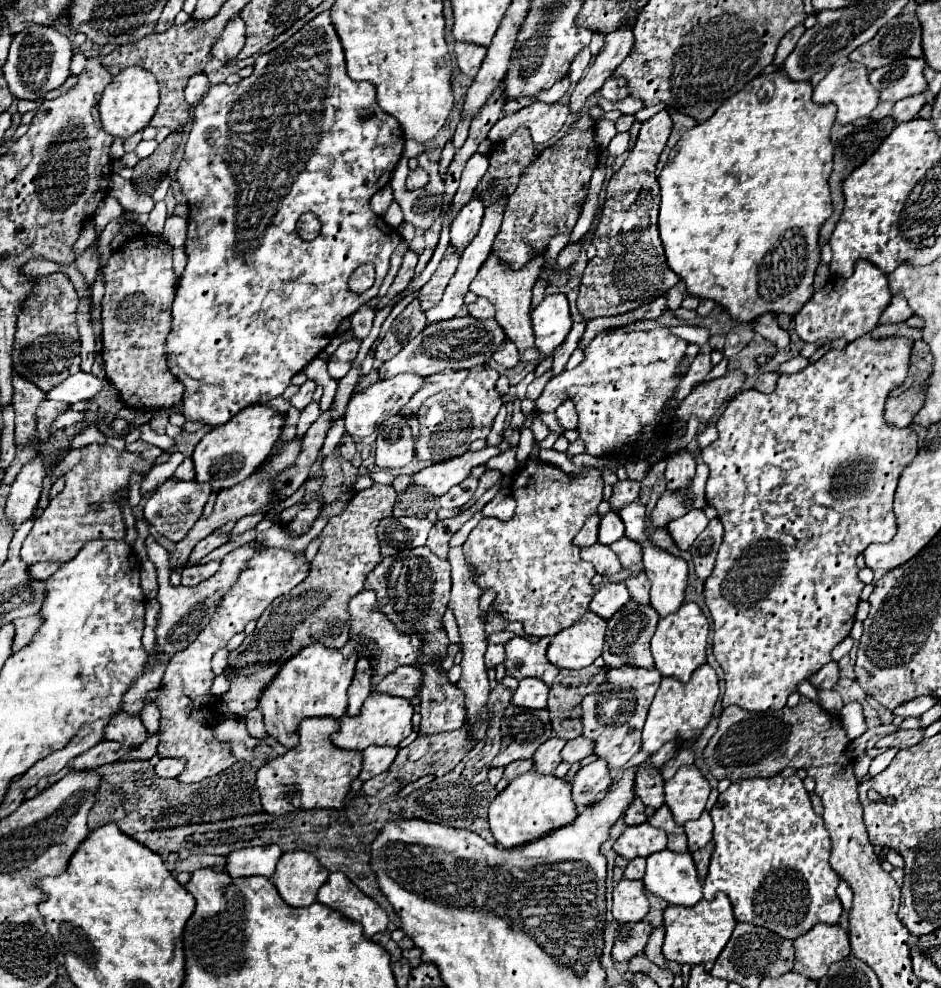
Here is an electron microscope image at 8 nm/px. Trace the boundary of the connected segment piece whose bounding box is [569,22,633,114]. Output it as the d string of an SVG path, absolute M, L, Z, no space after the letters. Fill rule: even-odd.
M621 22L615 32L605 34L601 52L595 56L593 66L587 68L587 74L571 94L571 102L569 102L571 112L577 114L585 106L589 96L593 96L593 92L599 90L603 82L613 74L613 70L625 60L631 46L633 46L633 28L627 22Z

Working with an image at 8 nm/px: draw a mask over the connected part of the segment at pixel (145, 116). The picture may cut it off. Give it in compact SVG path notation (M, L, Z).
M125 68L117 76L113 76L113 82L105 88L103 98L99 102L103 130L109 132L111 136L129 138L135 132L149 126L157 106L159 106L159 84L155 76L143 68Z

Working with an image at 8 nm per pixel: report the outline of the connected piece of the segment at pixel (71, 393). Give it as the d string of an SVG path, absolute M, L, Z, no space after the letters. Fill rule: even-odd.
M77 372L73 376L69 376L65 382L61 382L61 386L55 386L53 390L49 390L47 398L49 400L61 400L65 404L75 404L75 402L89 400L89 398L97 396L105 386L107 386L105 378Z

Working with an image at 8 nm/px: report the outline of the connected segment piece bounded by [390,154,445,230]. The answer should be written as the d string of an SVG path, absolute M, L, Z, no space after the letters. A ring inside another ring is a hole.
M421 154L417 160L419 160L419 166L429 172L429 182L423 188L415 192L407 192L406 177L410 170L408 159L405 157L402 157L397 164L390 185L395 192L395 200L403 210L405 220L411 222L415 228L427 230L441 216L445 184L439 176L437 162L431 162L425 154Z

